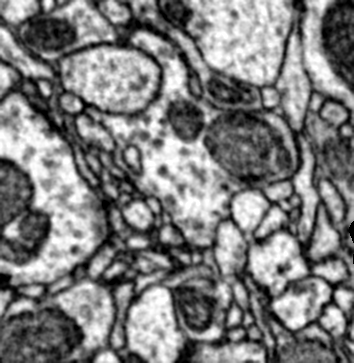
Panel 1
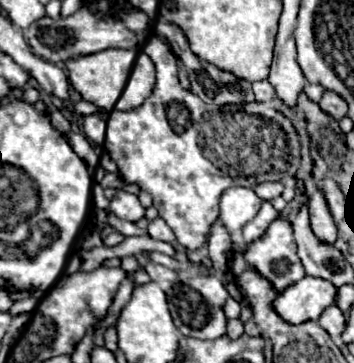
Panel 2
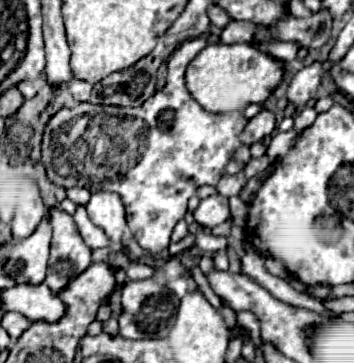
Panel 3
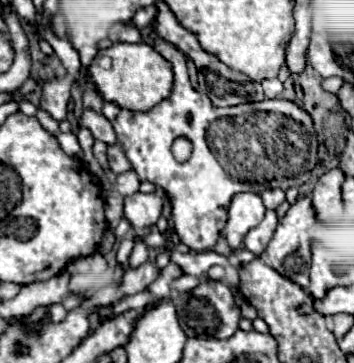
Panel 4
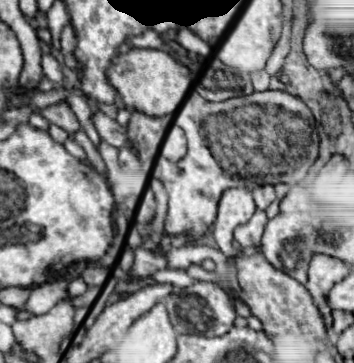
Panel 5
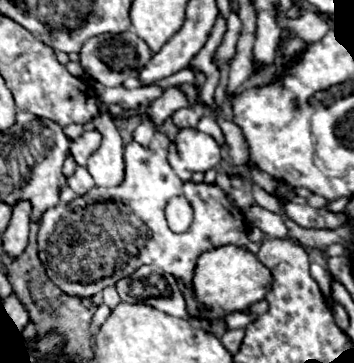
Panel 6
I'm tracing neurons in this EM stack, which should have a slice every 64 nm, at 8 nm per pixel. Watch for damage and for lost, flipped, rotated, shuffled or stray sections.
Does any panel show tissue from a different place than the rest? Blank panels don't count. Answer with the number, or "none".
none

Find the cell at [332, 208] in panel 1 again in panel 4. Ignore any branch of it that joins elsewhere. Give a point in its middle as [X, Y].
[352, 194]

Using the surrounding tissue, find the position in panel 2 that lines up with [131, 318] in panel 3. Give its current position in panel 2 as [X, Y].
[217, 316]

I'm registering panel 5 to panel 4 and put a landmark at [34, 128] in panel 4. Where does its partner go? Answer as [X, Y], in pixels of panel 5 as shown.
[42, 133]

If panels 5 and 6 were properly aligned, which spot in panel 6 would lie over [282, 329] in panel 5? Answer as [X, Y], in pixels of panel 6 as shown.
[35, 60]

